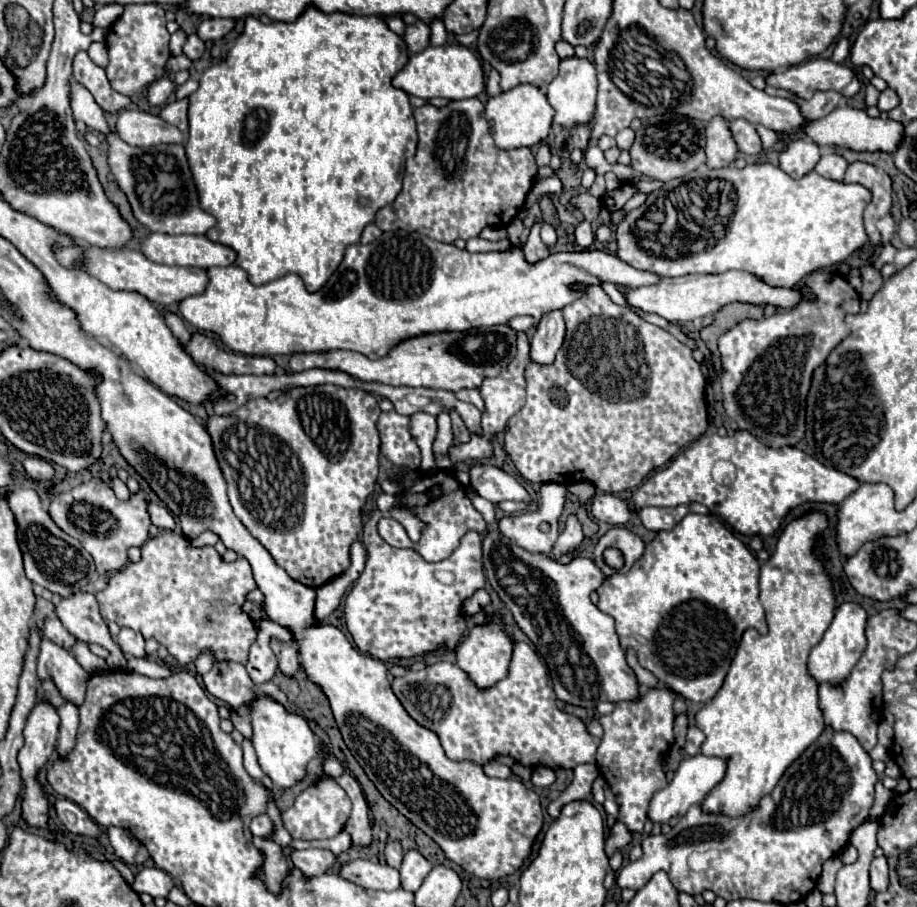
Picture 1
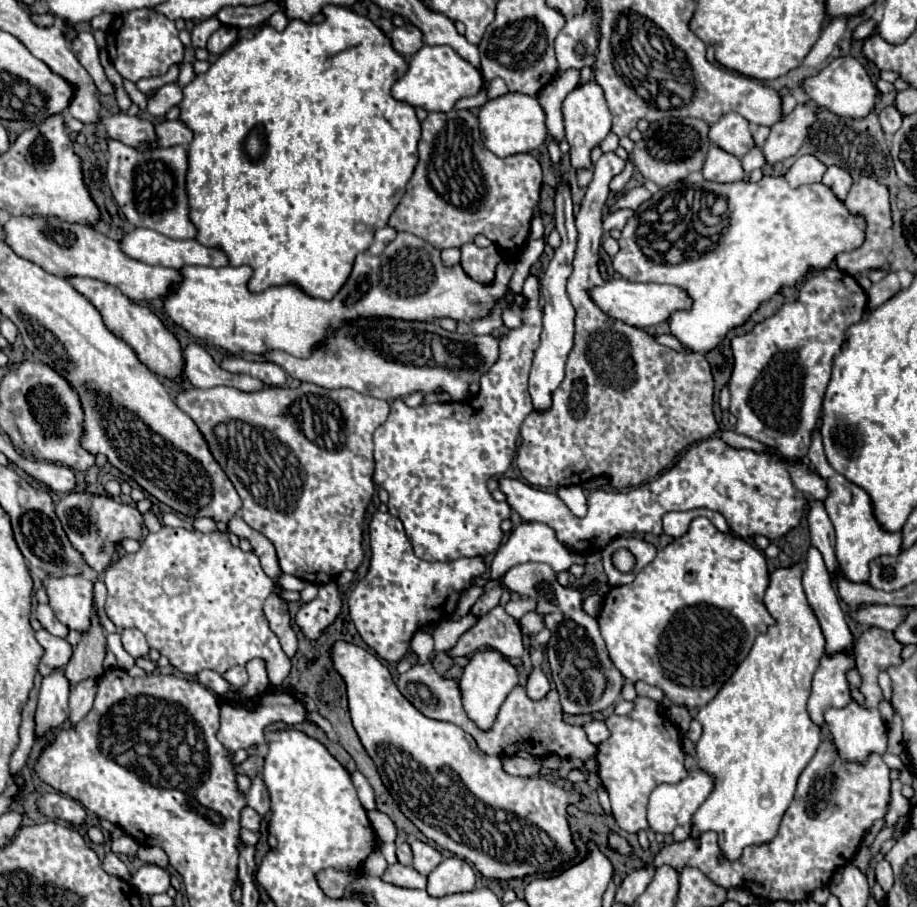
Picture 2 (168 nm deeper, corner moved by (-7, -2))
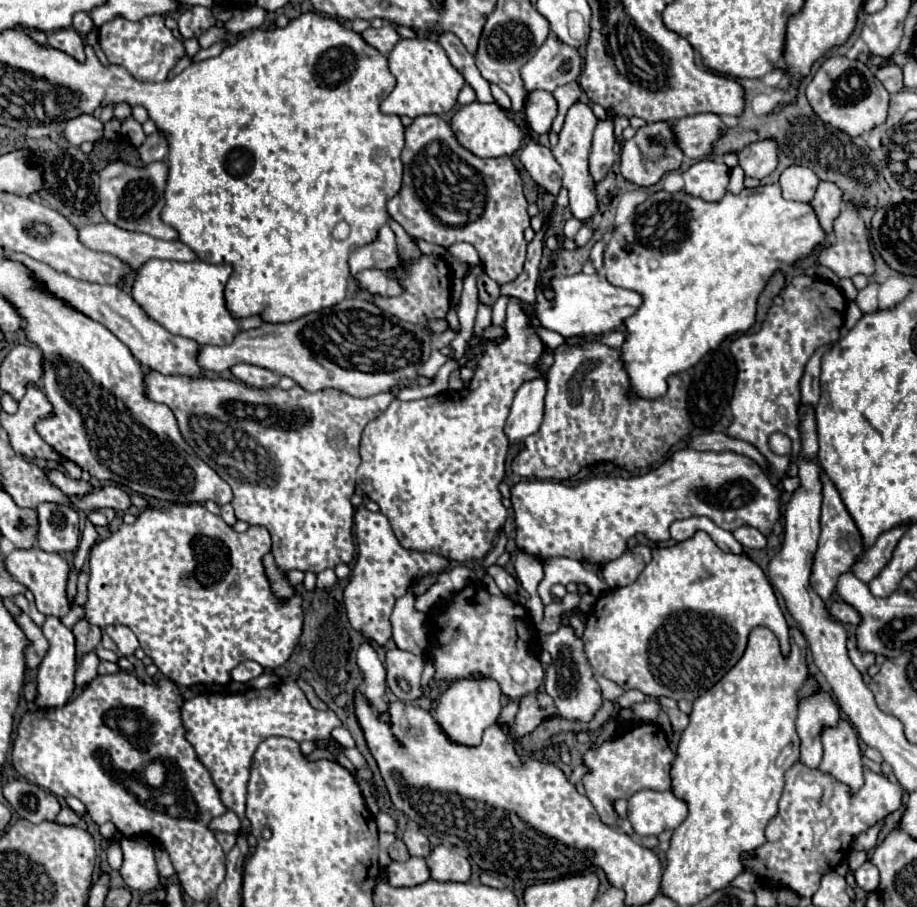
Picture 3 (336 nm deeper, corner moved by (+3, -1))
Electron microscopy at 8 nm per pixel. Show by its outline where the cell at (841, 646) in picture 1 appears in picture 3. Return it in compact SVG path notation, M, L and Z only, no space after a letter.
M816 693L800 701L796 731L800 737L800 763L816 769L822 761L822 731L834 727L840 719L840 711L828 693Z

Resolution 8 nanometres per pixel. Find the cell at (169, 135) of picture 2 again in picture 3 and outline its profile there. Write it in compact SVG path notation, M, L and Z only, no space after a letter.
M156 131L154 135L148 135L146 143L138 149L140 153L140 159L144 165L148 163L154 163L154 161L164 161L166 155L168 155L168 143L166 139Z

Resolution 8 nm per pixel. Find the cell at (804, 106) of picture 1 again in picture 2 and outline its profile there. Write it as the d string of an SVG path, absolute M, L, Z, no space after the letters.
M810 102L798 104L782 122L772 126L770 136L764 142L766 162L776 164L798 152L810 124L814 124L814 108L818 106Z

